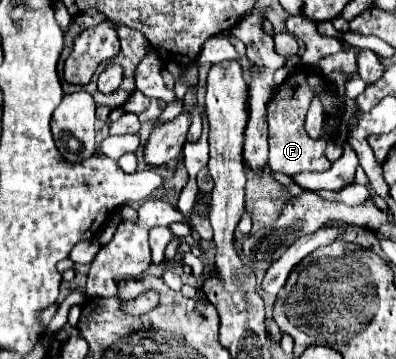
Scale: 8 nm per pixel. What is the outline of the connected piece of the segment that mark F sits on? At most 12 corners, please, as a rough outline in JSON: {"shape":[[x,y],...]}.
{"shape":[[304,66],[268,104],[270,170],[324,172],[332,134],[312,140],[308,106],[336,102],[326,78]]}

